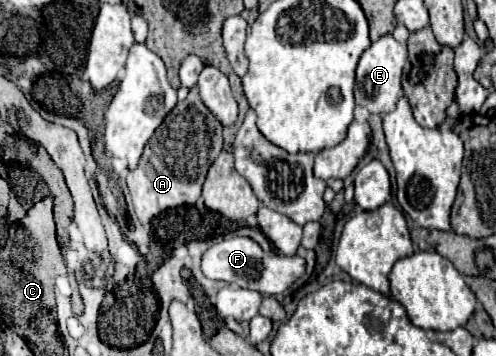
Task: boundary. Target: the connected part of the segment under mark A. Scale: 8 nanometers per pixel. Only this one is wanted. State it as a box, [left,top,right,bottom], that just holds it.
[126,87,222,223]

